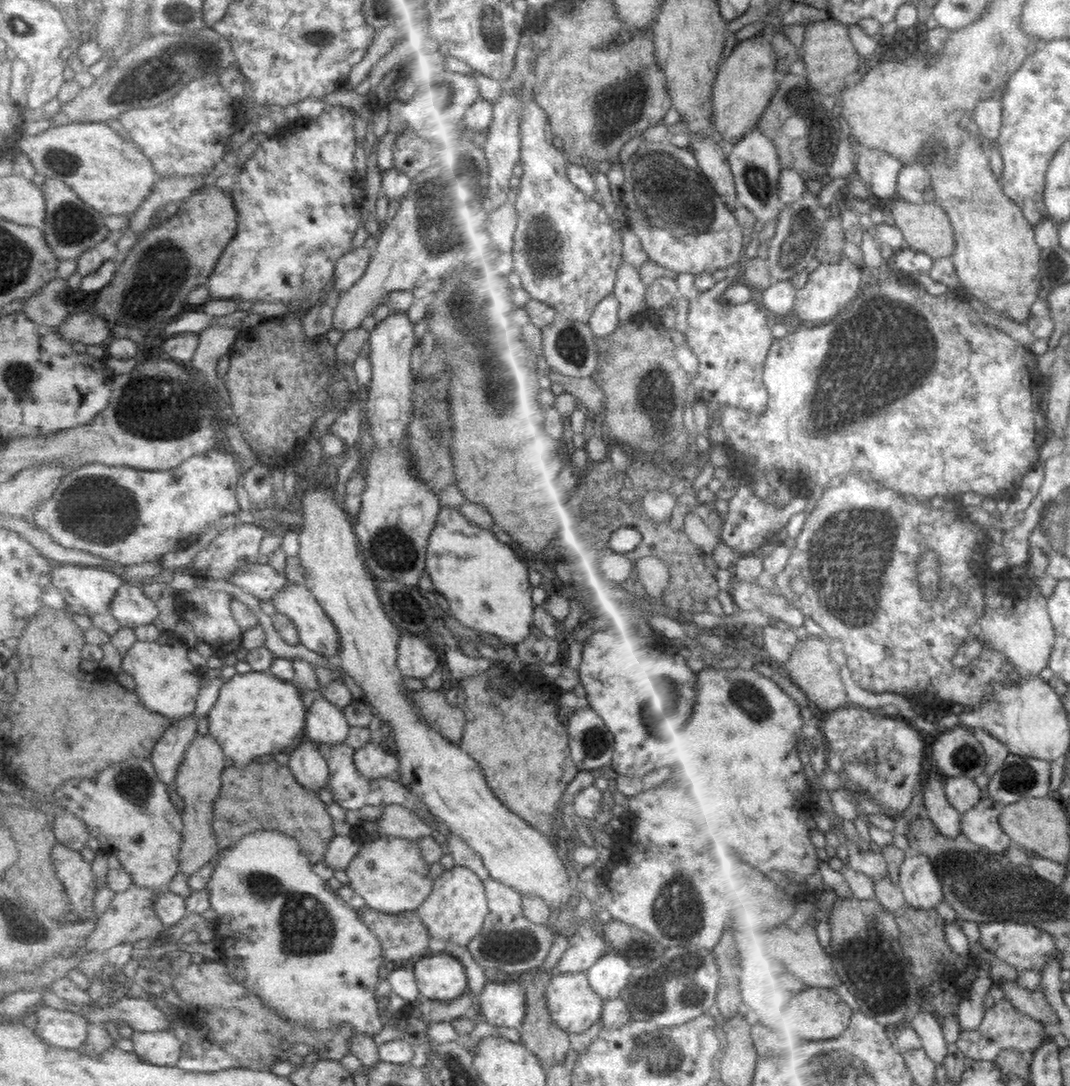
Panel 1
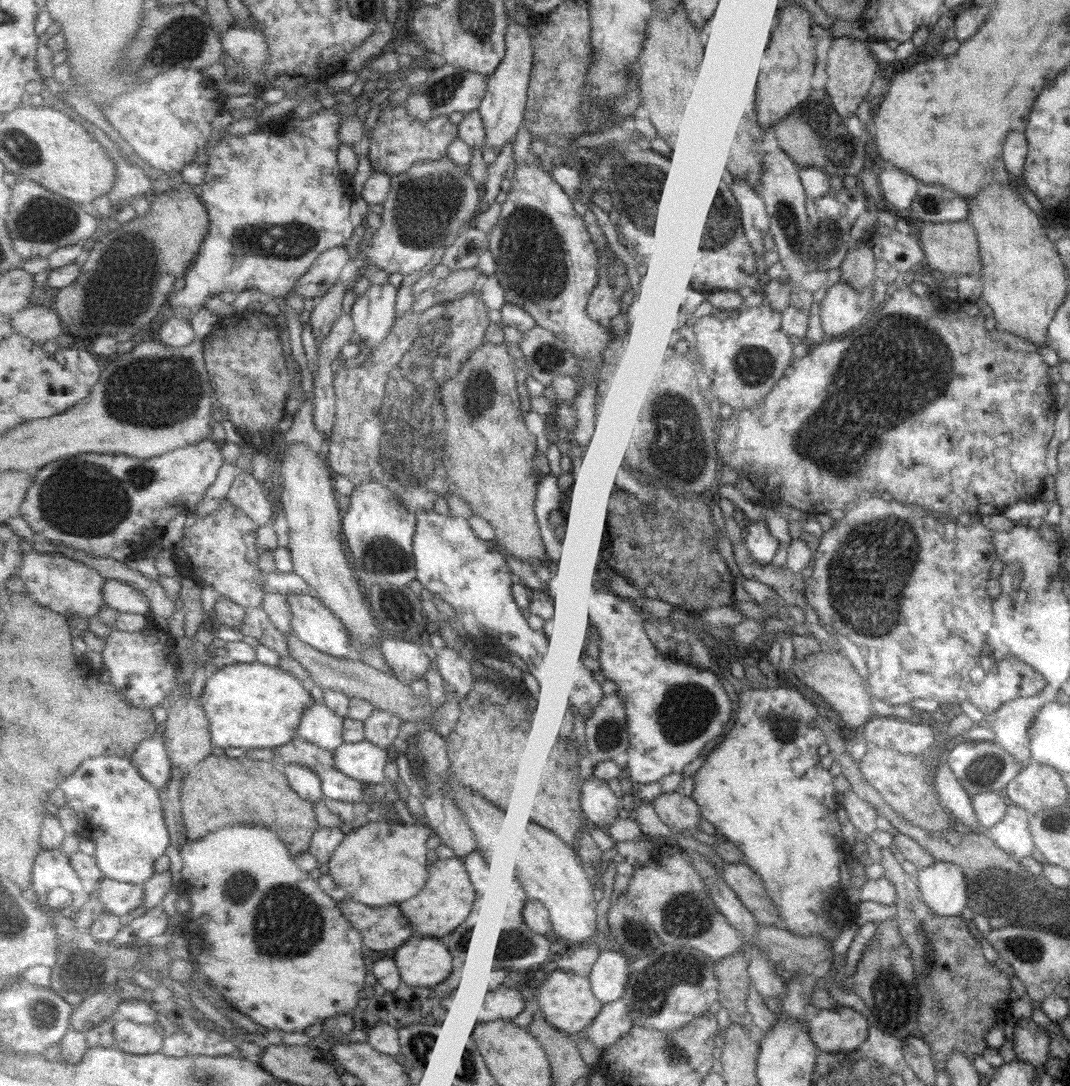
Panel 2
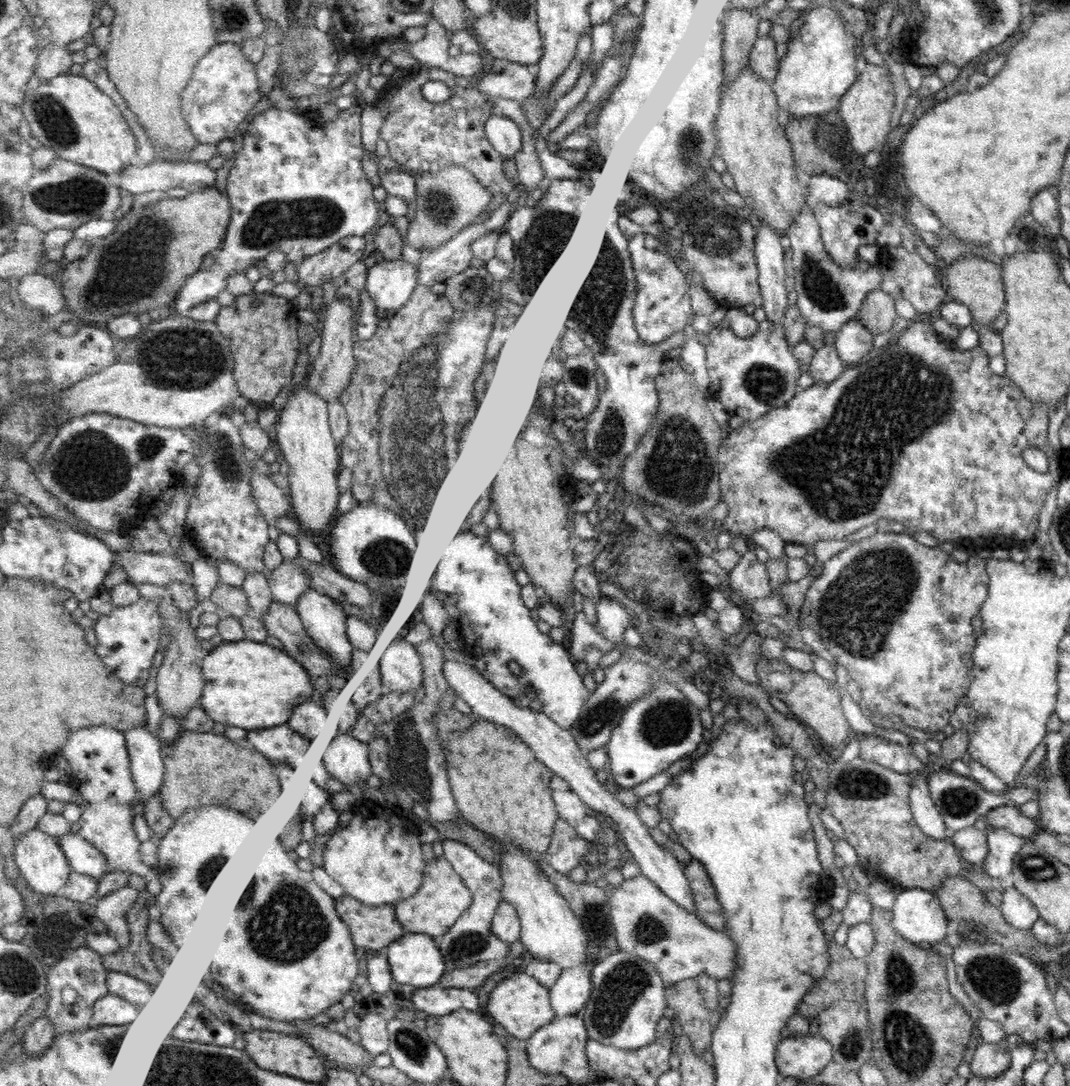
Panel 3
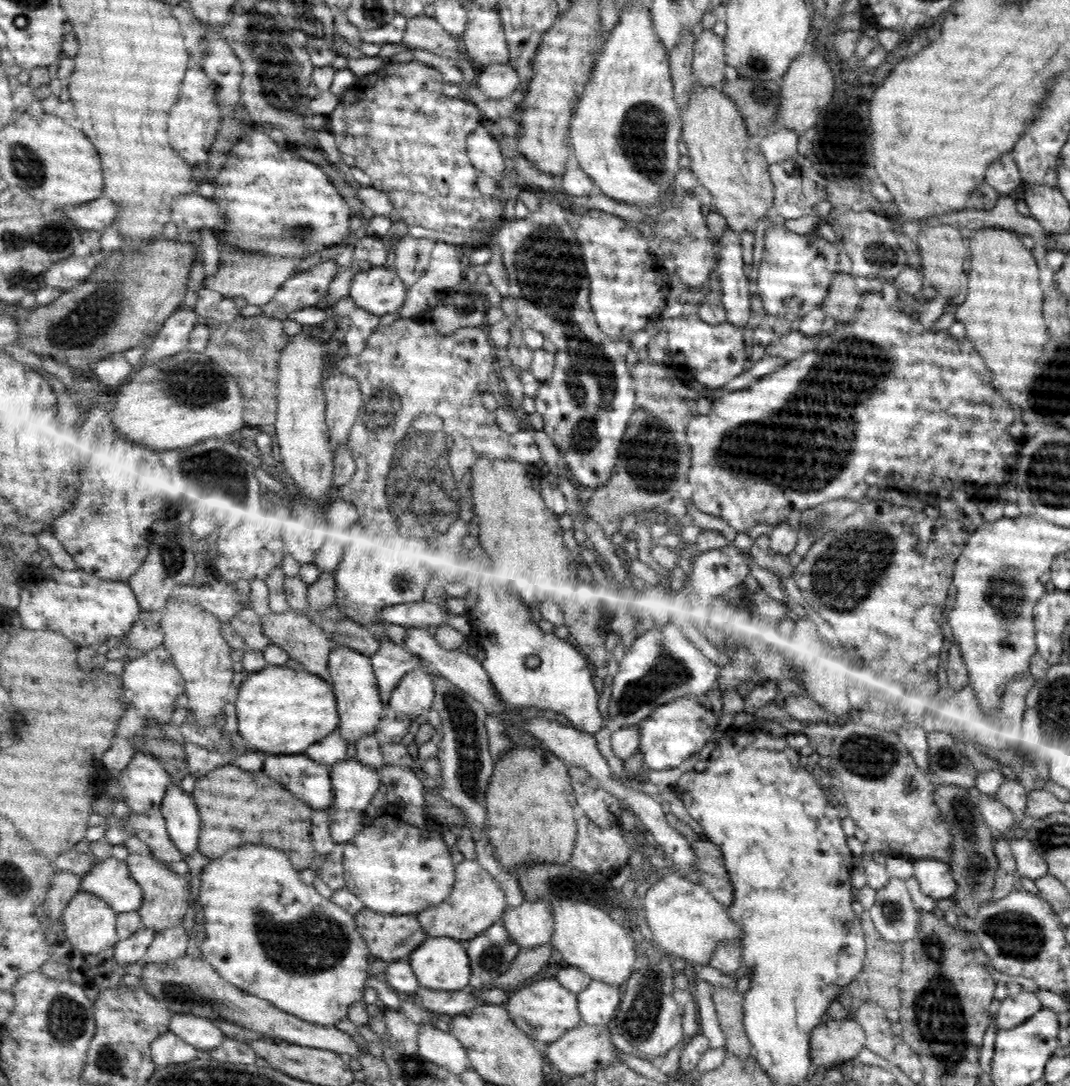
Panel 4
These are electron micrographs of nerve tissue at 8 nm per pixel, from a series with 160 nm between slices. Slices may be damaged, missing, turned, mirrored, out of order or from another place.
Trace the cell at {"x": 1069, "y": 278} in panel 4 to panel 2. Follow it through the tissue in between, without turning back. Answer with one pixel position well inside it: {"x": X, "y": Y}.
{"x": 1064, "y": 333}

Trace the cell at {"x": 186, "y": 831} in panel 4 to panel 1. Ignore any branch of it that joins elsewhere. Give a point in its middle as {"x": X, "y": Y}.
{"x": 168, "y": 755}

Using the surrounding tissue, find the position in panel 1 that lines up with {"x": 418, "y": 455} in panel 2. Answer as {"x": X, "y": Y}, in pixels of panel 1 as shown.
{"x": 438, "y": 466}

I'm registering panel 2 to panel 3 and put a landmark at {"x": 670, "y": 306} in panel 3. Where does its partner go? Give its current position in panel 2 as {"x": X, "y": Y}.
{"x": 621, "y": 286}

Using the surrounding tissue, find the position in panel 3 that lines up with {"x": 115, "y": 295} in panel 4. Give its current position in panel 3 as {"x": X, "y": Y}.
{"x": 132, "y": 264}

